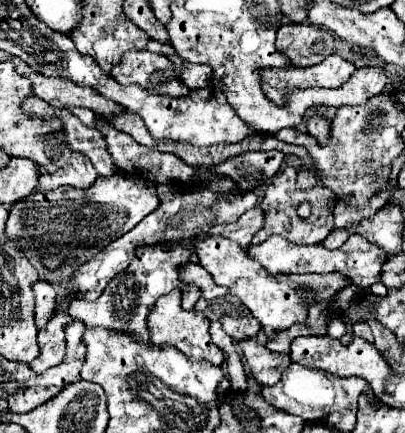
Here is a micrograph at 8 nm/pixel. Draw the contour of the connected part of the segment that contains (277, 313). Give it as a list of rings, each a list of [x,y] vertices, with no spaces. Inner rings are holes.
[[[201,237],[195,241],[195,253],[199,257],[199,265],[209,271],[217,285],[227,287],[239,301],[259,319],[267,337],[273,337],[275,331],[283,331],[293,323],[301,323],[307,319],[307,309],[311,299],[321,301],[331,293],[339,293],[347,287],[347,277],[341,273],[327,275],[271,275],[247,255],[247,249],[227,241],[225,237]]]

